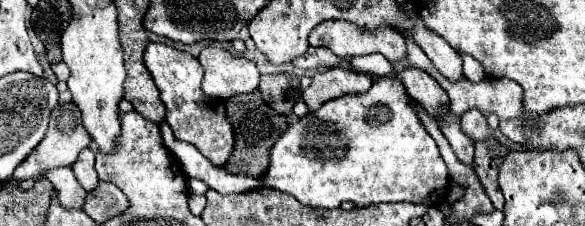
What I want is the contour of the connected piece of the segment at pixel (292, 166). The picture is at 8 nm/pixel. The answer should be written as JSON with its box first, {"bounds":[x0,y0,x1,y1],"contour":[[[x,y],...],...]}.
{"bounds":[262,75,448,209],"contour":[[[392,75],[378,77],[368,93],[344,95],[326,101],[318,111],[308,111],[304,117],[288,125],[288,129],[270,149],[268,157],[270,163],[262,177],[262,185],[290,193],[308,207],[334,209],[344,201],[352,201],[356,207],[390,201],[426,205],[440,205],[440,201],[446,201],[448,171],[440,157],[436,141],[422,125],[404,83]]]}

